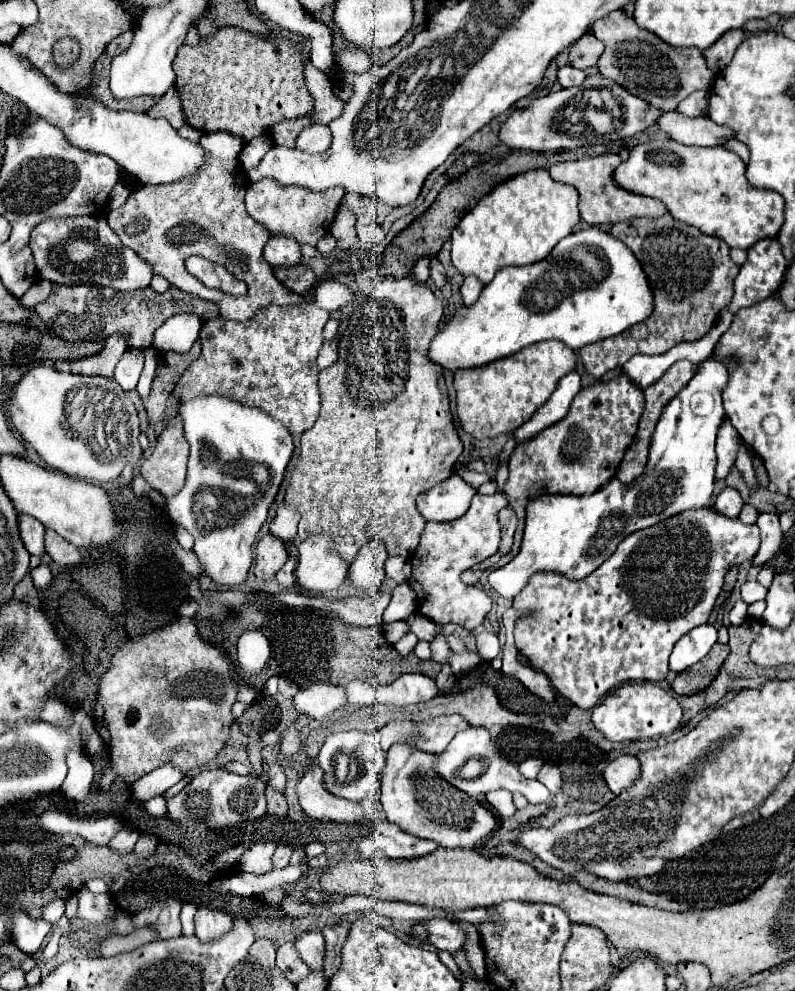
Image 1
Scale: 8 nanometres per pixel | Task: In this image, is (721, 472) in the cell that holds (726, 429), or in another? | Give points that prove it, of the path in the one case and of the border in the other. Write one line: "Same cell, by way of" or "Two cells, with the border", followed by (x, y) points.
Same cell, by way of (723, 469)

